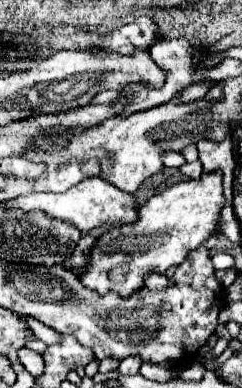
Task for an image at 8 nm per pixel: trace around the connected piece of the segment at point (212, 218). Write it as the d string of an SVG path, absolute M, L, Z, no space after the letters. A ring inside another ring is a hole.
M204 173L196 181L190 179L176 183L162 193L156 193L136 209L136 223L112 225L100 235L96 245L90 249L90 269L80 275L82 285L86 285L86 289L100 291L100 295L118 293L120 297L130 297L142 289L146 275L166 275L168 267L180 265L190 249L196 249L202 241L214 235L222 205L222 173Z

